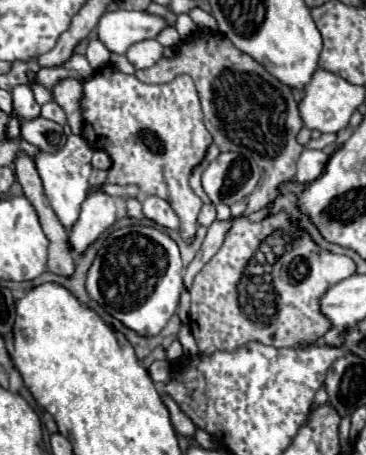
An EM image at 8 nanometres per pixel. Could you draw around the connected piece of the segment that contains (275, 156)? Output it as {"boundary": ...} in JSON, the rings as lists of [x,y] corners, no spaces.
{"boundary":[[[198,30],[194,38],[180,42],[174,52],[172,58],[160,58],[154,66],[140,70],[138,78],[146,84],[166,84],[180,74],[188,74],[194,80],[202,102],[206,130],[212,134],[220,152],[252,156],[264,170],[260,186],[248,196],[248,206],[242,216],[250,216],[252,212],[270,206],[280,194],[278,188],[294,180],[296,162],[304,150],[304,146],[296,142],[296,134],[304,124],[292,90],[270,76],[256,60],[240,52],[222,34]]]}

